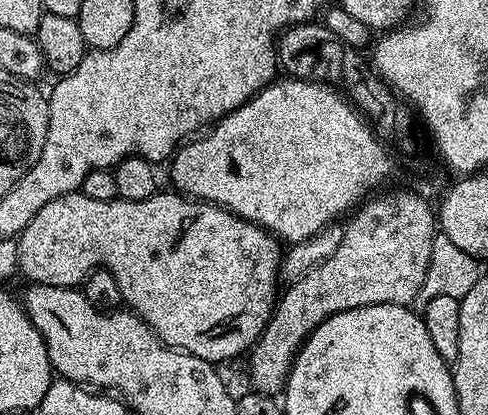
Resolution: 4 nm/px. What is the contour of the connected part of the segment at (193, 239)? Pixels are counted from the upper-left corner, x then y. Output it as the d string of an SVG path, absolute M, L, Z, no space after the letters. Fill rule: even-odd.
M161 190L157 194L146 197L146 201L137 203L119 197L110 201L94 201L94 197L86 197L79 191L72 191L68 195L50 201L50 205L42 205L42 209L34 213L34 221L30 221L30 225L26 225L26 229L18 236L16 244L18 267L22 273L24 270L25 280L55 287L76 287L83 284L84 278L97 267L105 267L110 273L114 273L114 281L118 281L121 300L136 312L140 320L148 324L148 328L166 346L174 347L177 351L185 351L194 357L202 357L212 364L222 365L235 355L243 356L263 333L264 326L268 323L268 318L271 317L278 302L276 283L278 284L282 247L275 235L269 235L257 223L251 223L242 217L230 214L225 207L219 207L217 203L205 203L198 199L190 199L175 190L167 190Z

